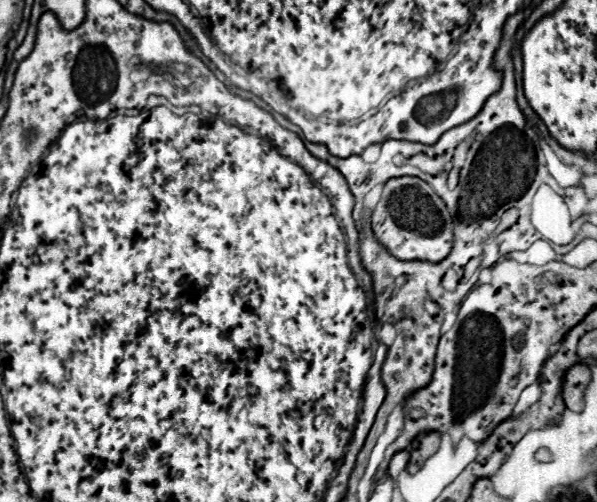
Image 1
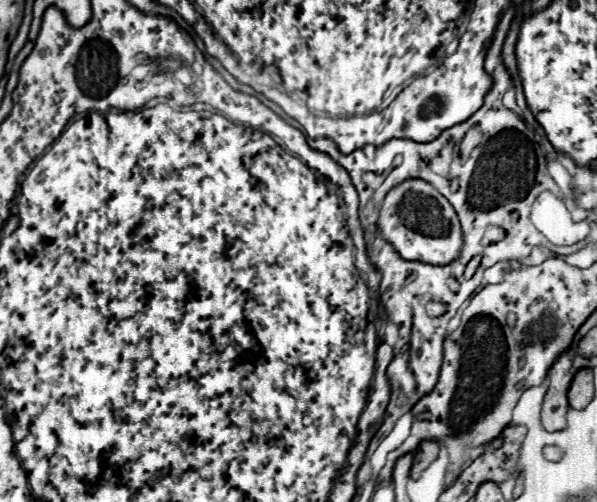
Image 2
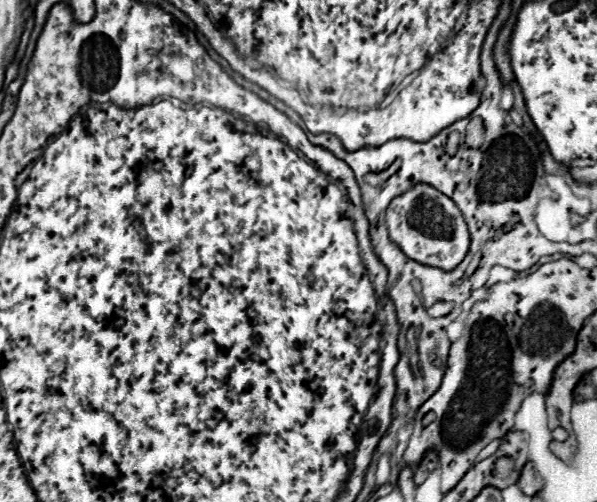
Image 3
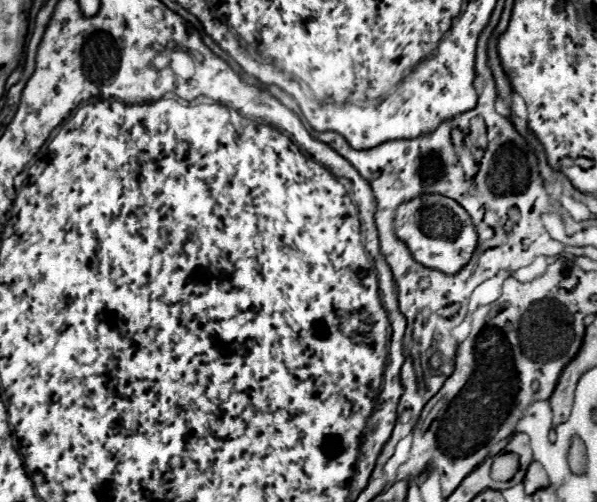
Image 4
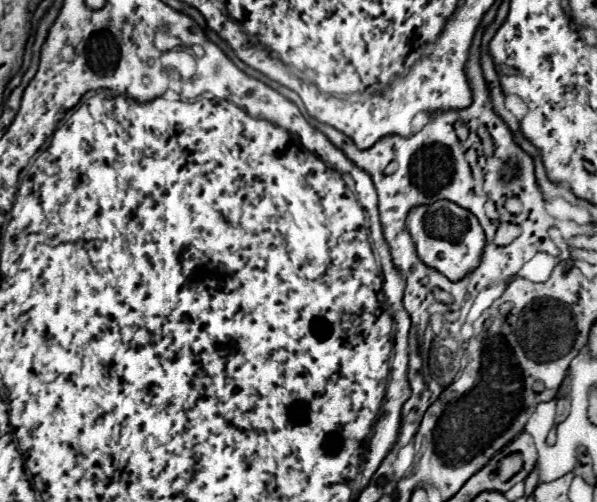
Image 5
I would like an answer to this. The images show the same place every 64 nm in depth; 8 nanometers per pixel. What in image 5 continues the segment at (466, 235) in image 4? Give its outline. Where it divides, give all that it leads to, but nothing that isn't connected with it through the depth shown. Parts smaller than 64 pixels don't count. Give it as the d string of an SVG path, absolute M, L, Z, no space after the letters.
M438 200L428 206L412 208L406 218L406 228L412 240L416 242L418 256L428 266L440 270L444 276L448 276L454 282L462 280L464 276L468 276L478 268L486 248L486 236L476 216L470 210L460 208L450 200Z

